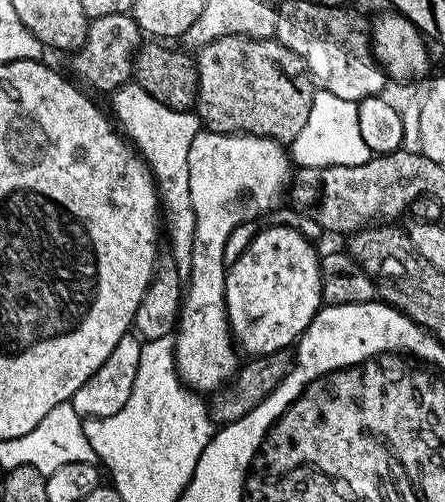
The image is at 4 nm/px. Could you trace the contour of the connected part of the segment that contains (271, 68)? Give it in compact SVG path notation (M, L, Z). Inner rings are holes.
M224 36L220 40L212 40L212 44L201 47L197 51L196 61L198 64L198 101L196 103L196 113L199 123L211 134L255 134L257 138L270 138L273 142L289 144L300 136L300 131L304 129L304 123L308 120L308 112L312 112L312 100L316 83L310 77L310 69L292 52L292 48L284 48L274 38L245 38L244 36Z

